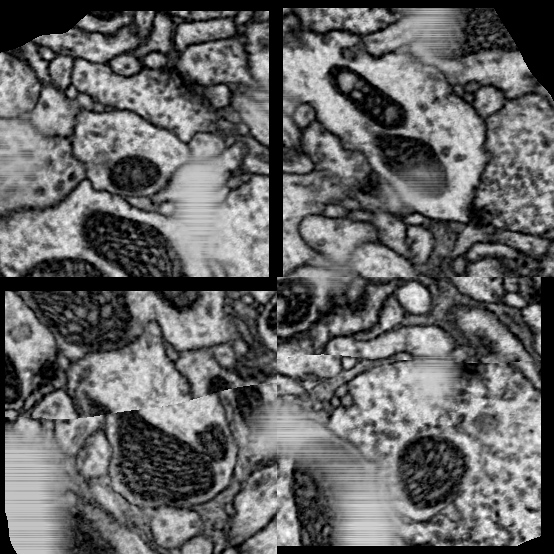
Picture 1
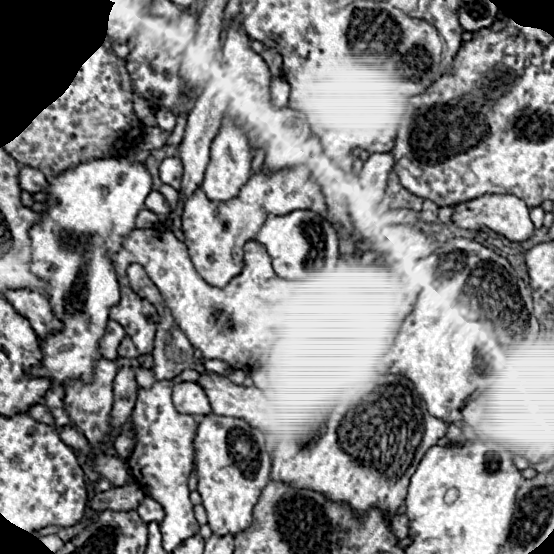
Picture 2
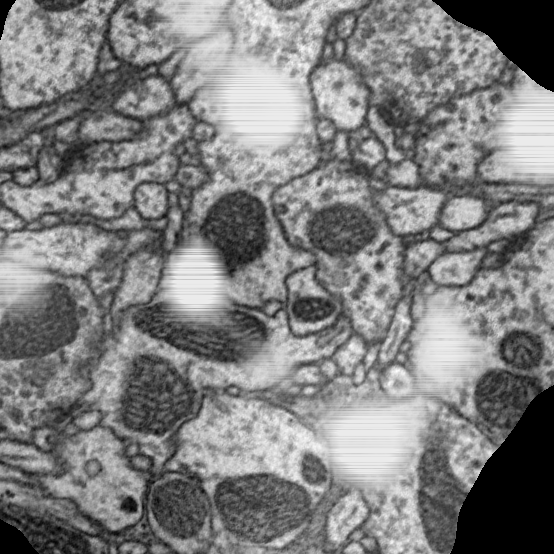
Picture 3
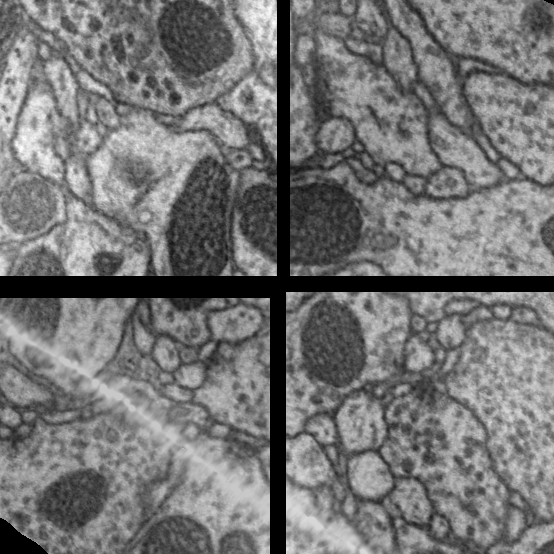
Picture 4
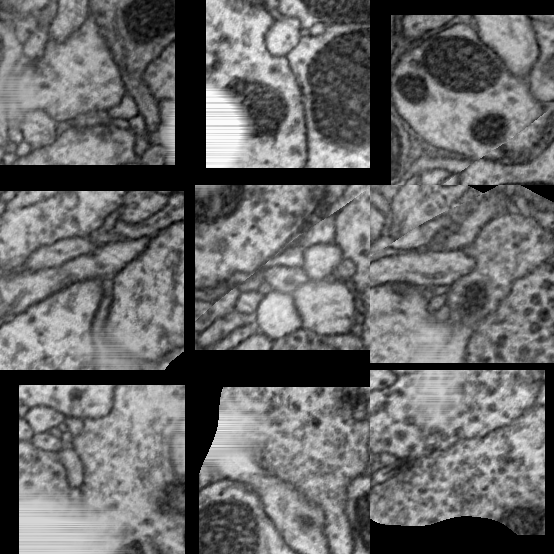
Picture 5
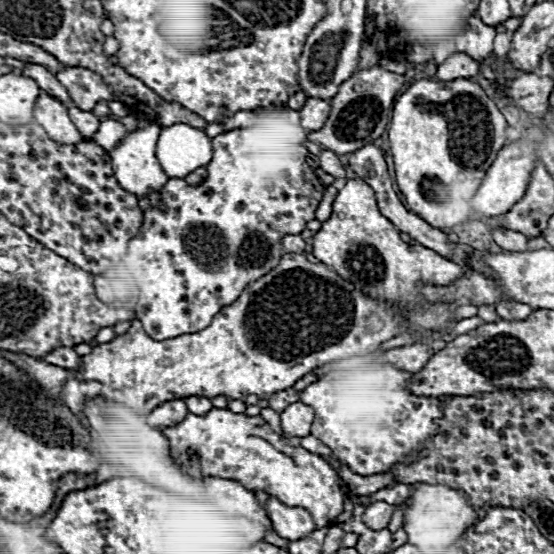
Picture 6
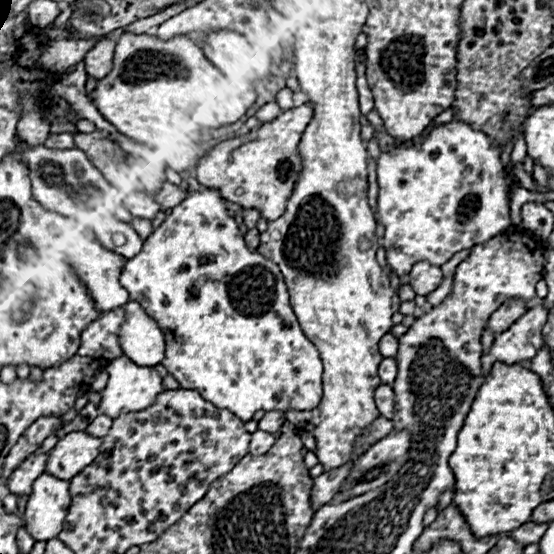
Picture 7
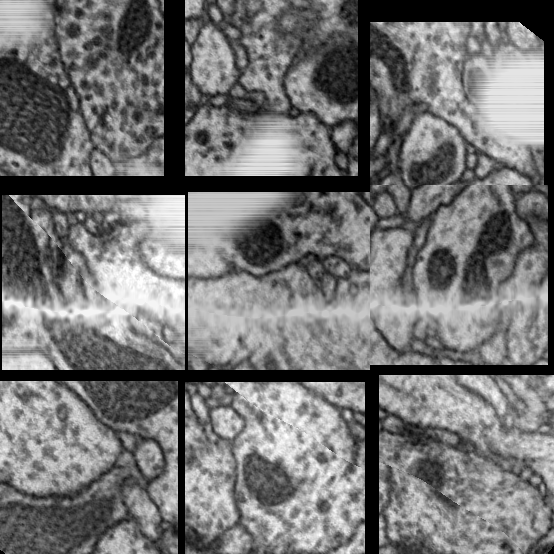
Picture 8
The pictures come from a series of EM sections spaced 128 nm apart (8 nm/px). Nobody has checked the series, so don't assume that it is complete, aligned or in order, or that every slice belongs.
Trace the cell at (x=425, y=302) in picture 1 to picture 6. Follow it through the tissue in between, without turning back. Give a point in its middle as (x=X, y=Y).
(x=111, y=132)

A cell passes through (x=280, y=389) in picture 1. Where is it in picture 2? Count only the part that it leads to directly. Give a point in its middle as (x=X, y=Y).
(x=374, y=174)

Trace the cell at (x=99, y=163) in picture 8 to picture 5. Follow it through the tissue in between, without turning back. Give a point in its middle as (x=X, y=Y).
(x=46, y=441)

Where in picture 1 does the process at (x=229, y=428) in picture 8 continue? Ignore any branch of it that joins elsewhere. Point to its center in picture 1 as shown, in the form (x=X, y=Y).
(x=206, y=145)

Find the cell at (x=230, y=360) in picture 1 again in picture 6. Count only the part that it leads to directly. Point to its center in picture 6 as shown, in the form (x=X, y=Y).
(x=330, y=161)

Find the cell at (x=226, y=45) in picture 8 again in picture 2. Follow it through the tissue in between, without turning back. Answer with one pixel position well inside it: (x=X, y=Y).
(x=227, y=173)

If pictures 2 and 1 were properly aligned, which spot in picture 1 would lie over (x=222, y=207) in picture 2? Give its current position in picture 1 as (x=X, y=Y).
(x=366, y=264)

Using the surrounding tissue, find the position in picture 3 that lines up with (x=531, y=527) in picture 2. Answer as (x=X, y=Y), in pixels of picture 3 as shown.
(x=63, y=550)

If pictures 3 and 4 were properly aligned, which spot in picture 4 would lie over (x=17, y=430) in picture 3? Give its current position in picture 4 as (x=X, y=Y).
(x=84, y=33)

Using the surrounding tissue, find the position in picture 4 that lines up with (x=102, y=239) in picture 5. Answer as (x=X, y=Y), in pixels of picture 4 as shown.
(x=409, y=70)

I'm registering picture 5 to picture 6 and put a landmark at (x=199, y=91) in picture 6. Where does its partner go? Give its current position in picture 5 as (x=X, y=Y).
(x=261, y=230)

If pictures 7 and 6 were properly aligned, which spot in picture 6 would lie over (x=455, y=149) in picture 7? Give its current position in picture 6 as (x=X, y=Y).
(x=431, y=422)

